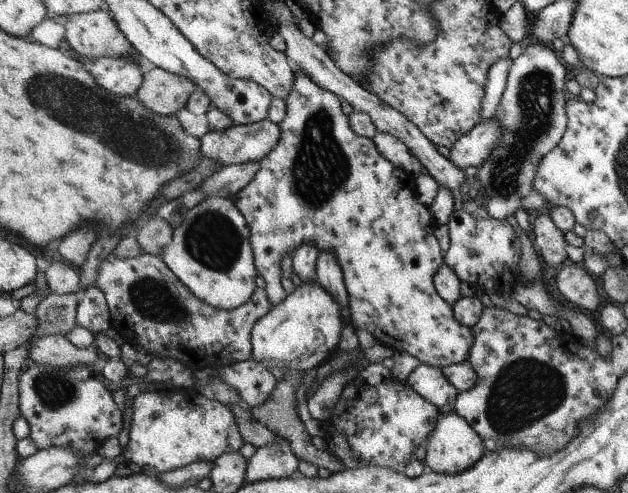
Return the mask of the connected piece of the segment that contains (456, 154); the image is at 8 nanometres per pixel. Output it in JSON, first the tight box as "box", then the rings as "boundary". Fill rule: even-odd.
{"box":[448,118,502,171],"boundary":[[[496,118],[480,121],[471,132],[460,137],[460,140],[450,147],[448,161],[462,171],[470,166],[482,167],[482,161],[496,147],[496,141],[500,141],[500,135],[502,131]]]}

